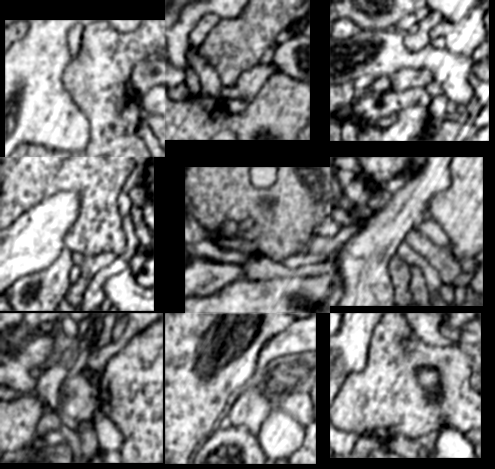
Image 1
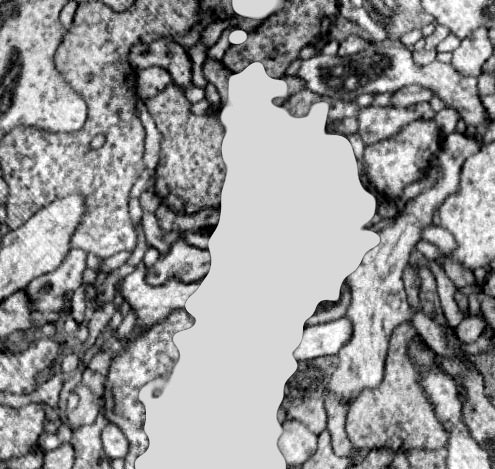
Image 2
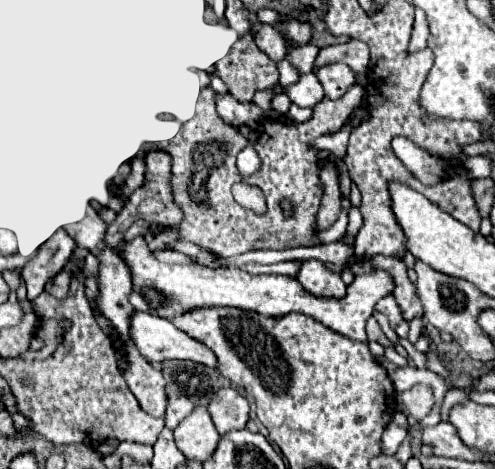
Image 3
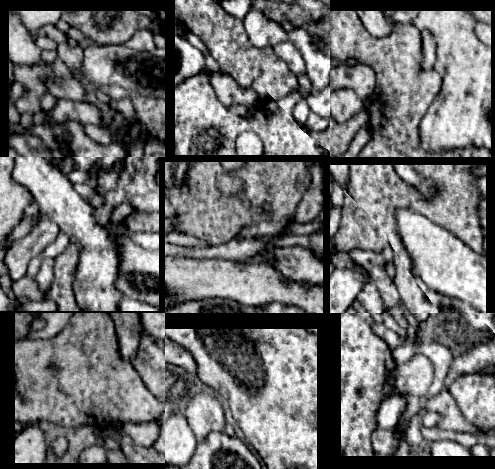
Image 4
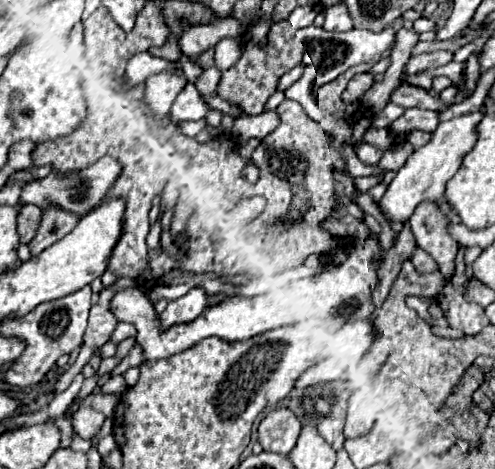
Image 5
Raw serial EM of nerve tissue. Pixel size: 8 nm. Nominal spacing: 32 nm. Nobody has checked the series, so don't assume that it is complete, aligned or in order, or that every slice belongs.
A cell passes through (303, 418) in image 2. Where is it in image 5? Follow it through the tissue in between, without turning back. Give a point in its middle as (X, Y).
(332, 431)

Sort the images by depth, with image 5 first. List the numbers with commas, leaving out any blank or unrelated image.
5, 3, 4, 1, 2

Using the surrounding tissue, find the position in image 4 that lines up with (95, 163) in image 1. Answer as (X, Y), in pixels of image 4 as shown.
(388, 187)

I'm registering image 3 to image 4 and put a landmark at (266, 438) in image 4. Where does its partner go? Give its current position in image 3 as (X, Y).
(290, 435)

